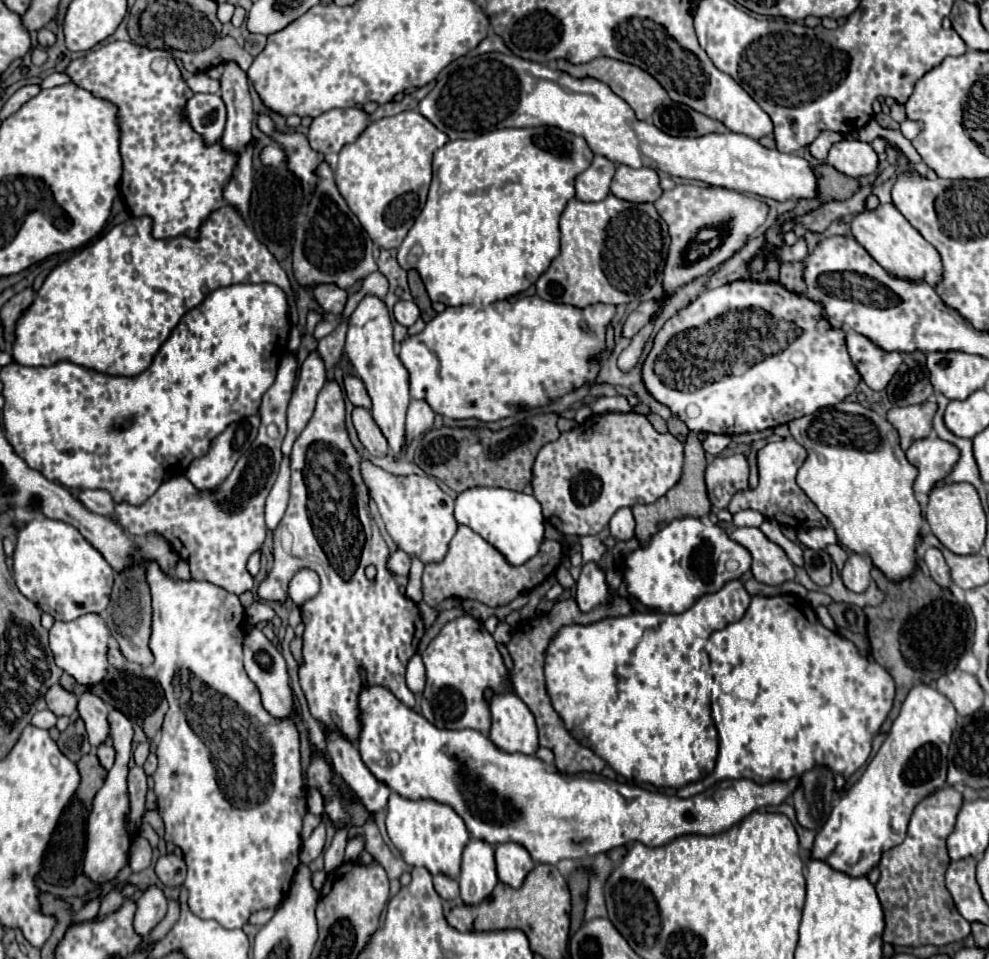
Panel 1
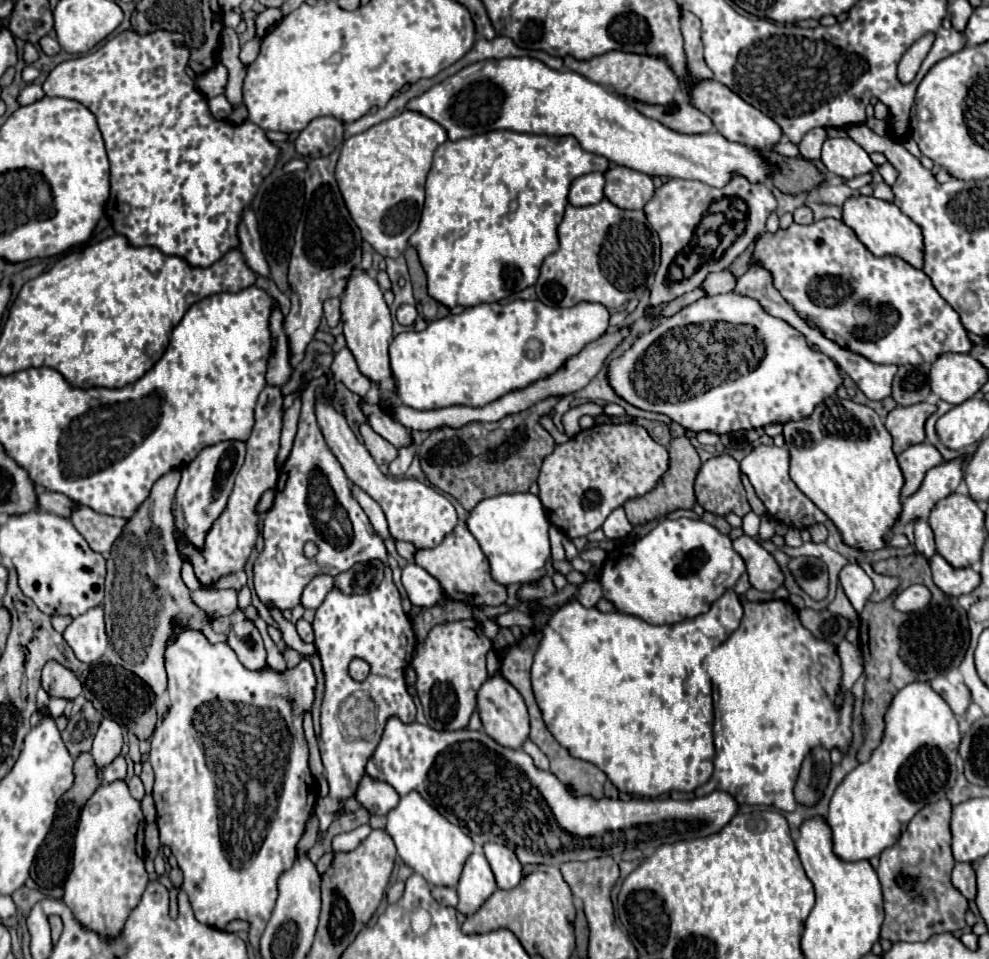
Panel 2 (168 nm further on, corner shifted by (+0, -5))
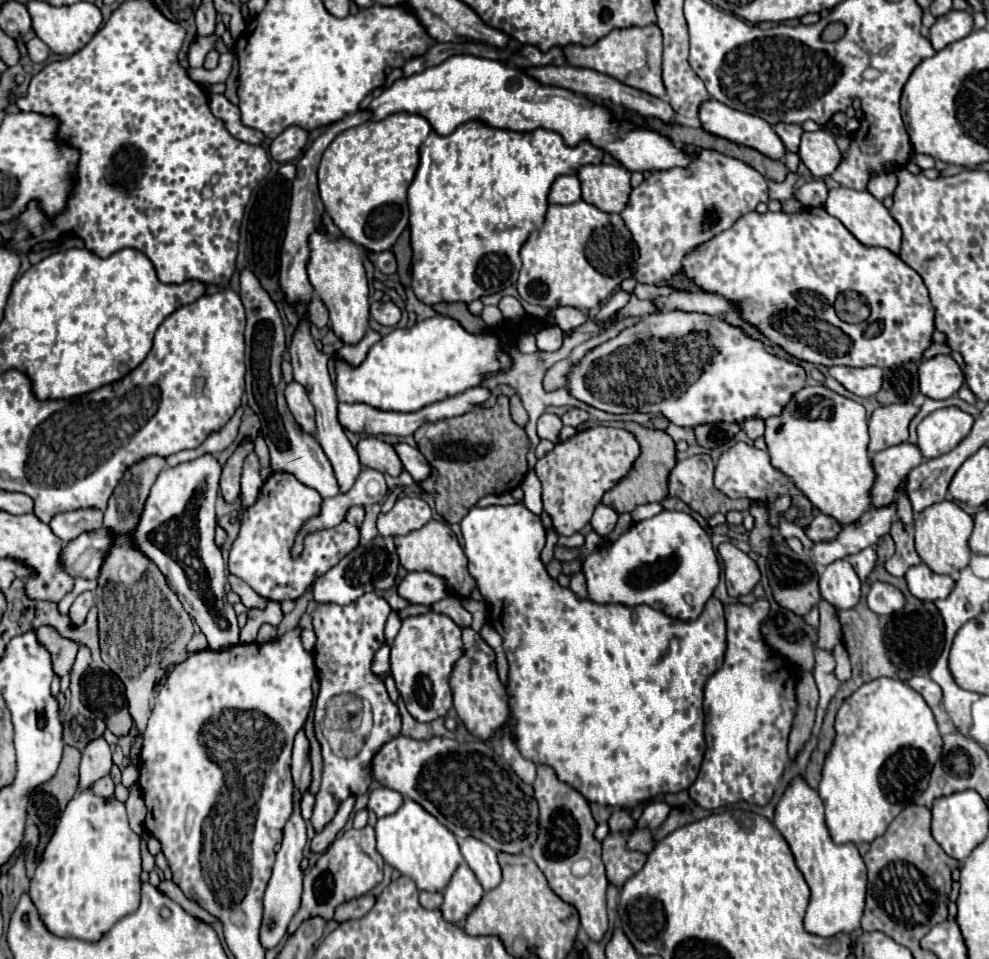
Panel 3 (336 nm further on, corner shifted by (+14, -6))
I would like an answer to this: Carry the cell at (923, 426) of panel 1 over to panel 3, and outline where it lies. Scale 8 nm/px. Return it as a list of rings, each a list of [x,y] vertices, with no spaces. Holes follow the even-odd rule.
[[[899,403],[899,405],[887,405],[873,411],[869,419],[869,453],[877,453],[881,449],[887,449],[891,445],[905,443],[909,433],[909,421],[919,413],[919,407],[913,403]]]

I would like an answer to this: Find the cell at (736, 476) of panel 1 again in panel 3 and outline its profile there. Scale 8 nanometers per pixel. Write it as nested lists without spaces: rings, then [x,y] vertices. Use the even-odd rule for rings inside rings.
[[[693,455],[689,459],[679,461],[669,475],[669,497],[681,499],[691,511],[697,511],[707,519],[713,517],[715,513],[725,515],[729,511],[747,511],[749,509],[747,499],[729,499],[713,485],[713,469],[715,469],[715,463],[709,455]]]

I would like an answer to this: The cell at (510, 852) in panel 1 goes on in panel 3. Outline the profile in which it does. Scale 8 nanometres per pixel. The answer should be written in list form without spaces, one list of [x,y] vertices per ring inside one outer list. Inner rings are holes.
[[[467,837],[461,843],[461,853],[485,891],[491,891],[501,883],[501,867],[497,861],[497,853],[489,845],[475,837]]]

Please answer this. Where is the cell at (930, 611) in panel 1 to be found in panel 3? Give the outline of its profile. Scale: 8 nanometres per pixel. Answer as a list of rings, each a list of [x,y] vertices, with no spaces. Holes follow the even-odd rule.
[[[863,591],[861,601],[853,609],[839,613],[839,621],[843,625],[843,643],[845,643],[849,659],[851,659],[853,677],[841,685],[841,689],[829,703],[829,709],[827,709],[825,721],[823,721],[823,729],[821,729],[821,743],[819,743],[817,751],[813,753],[809,767],[807,767],[807,785],[813,789],[819,787],[823,763],[825,763],[829,749],[833,745],[833,739],[835,739],[833,723],[835,723],[835,715],[837,715],[837,709],[841,707],[841,703],[847,697],[851,697],[863,683],[869,683],[879,677],[907,681],[913,675],[927,675],[945,647],[945,625],[941,621],[941,613],[937,613],[935,603],[931,603],[931,601],[907,599],[905,613],[899,613],[899,617],[897,615],[881,617],[867,607],[865,591]]]

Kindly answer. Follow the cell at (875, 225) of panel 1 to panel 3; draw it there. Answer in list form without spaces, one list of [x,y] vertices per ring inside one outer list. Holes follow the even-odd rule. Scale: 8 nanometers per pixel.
[[[847,187],[829,189],[829,197],[825,201],[825,211],[839,219],[849,233],[865,247],[883,247],[895,255],[901,251],[901,227],[899,223],[889,215],[889,211],[883,207],[881,201],[877,201],[869,191],[855,191]]]

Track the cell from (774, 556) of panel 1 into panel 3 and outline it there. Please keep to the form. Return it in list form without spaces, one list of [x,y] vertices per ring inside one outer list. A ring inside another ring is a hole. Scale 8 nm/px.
[[[721,543],[719,555],[725,565],[725,579],[727,579],[729,595],[737,597],[737,595],[751,593],[761,579],[757,563],[733,543]]]

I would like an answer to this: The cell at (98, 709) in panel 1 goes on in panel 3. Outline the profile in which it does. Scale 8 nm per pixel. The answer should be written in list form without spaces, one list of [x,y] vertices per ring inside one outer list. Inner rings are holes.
[[[99,737],[97,741],[91,741],[91,743],[83,749],[79,787],[81,787],[81,789],[89,789],[97,779],[109,775],[111,765],[113,765],[113,761],[111,761],[109,743],[107,743],[103,737]]]

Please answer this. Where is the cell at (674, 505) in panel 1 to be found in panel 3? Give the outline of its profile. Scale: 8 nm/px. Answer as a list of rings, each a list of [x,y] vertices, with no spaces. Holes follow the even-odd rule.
[[[631,423],[629,429],[639,445],[641,445],[641,457],[635,461],[635,467],[631,469],[629,477],[625,481],[621,481],[619,485],[615,485],[613,489],[609,489],[603,495],[603,505],[611,507],[615,513],[623,515],[623,513],[633,513],[633,509],[647,505],[647,503],[661,503],[667,499],[669,495],[669,473],[673,471],[673,465],[677,465],[677,449],[675,449],[675,441],[663,433],[663,431],[655,431],[655,429],[647,429],[641,427],[637,423]]]

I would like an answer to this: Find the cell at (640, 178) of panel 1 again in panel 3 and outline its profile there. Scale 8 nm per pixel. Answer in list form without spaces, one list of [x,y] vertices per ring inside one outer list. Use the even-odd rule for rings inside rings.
[[[585,165],[577,173],[583,201],[605,213],[621,213],[631,193],[631,171],[619,165]]]

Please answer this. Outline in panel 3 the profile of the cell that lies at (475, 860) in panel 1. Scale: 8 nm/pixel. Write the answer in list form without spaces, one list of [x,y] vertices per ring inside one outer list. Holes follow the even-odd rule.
[[[461,863],[455,869],[443,895],[445,895],[445,901],[441,905],[441,913],[445,921],[461,923],[471,913],[471,909],[479,903],[483,895],[483,887],[477,881],[475,873],[469,869],[469,865]]]

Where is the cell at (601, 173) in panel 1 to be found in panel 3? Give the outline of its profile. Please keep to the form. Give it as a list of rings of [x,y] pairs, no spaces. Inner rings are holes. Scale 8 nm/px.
[[[565,175],[559,177],[551,191],[549,191],[549,203],[559,203],[559,205],[571,205],[581,201],[581,183],[575,175]]]

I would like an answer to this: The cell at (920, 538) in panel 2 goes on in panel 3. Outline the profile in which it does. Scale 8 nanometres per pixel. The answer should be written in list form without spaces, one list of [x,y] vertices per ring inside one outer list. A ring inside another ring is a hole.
[[[905,483],[899,487],[899,497],[897,497],[897,519],[901,519],[905,527],[911,527],[911,523],[913,523],[911,503],[909,503],[909,499],[905,497]]]

